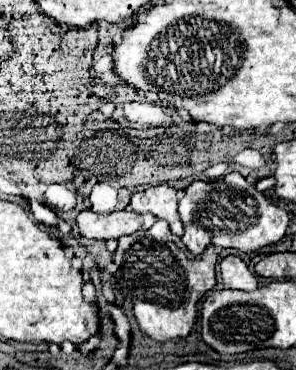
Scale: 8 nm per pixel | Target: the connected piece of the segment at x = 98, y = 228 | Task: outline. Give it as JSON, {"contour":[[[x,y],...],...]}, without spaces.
{"contour":[[[131,209],[115,211],[107,215],[99,215],[93,211],[81,211],[77,215],[77,225],[83,237],[89,239],[119,239],[123,235],[131,235],[141,229],[149,229],[157,219],[151,213],[139,215]]]}

